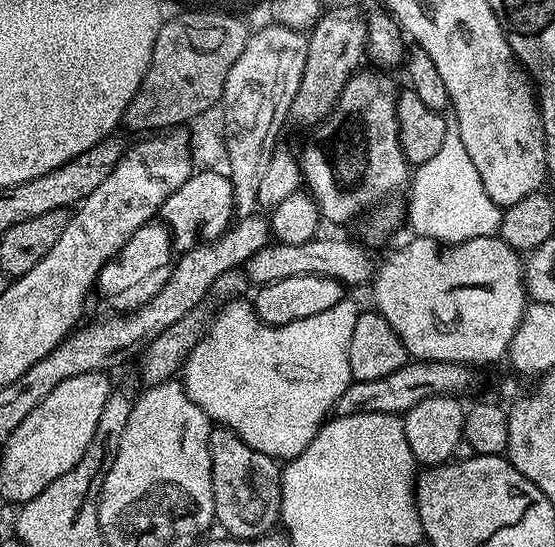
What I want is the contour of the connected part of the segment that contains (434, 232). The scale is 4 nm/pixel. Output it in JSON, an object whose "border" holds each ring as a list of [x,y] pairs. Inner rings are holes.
{"border":[[[455,130],[446,131],[443,146],[439,146],[435,158],[427,158],[427,162],[416,165],[408,192],[407,224],[413,227],[413,236],[431,238],[441,244],[462,244],[471,238],[496,236],[500,233],[503,209],[483,188],[483,178],[479,178],[479,170],[475,170],[475,162],[471,162],[471,154],[467,154],[467,146],[463,146],[463,138],[459,138]]]}

